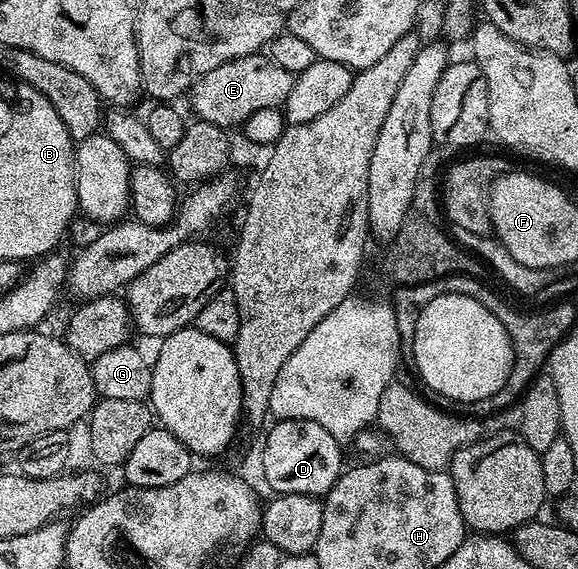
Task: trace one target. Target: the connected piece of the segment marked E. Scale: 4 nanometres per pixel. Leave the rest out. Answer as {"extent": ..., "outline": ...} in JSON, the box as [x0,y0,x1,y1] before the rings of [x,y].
{"extent":[188,54,294,128],"outline":[[[269,54],[236,57],[227,63],[216,65],[212,73],[204,73],[194,80],[194,86],[188,92],[190,107],[198,119],[208,121],[217,127],[237,128],[259,109],[282,107],[288,93],[292,93],[294,77],[288,69],[280,69],[280,65],[273,63]]]}

